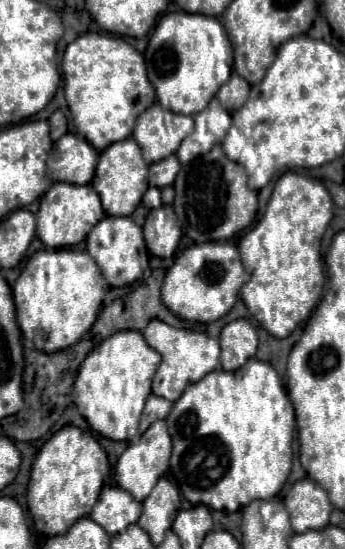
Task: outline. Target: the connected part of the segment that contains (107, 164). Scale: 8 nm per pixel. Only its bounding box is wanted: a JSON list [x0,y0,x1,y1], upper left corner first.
[91,138,147,216]

